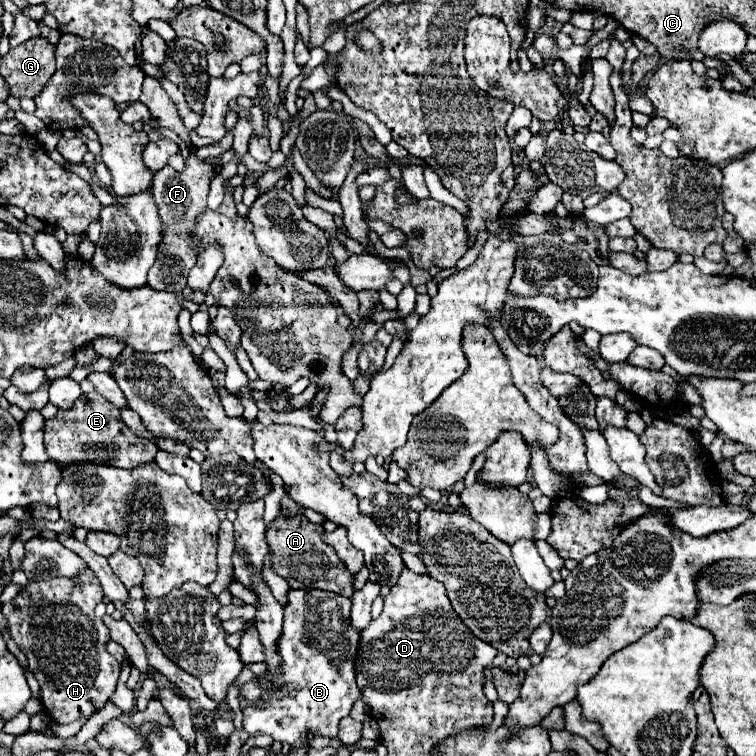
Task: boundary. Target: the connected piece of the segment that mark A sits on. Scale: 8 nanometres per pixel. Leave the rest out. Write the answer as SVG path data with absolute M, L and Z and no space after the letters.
M297 514L295 520L275 518L267 526L267 542L271 550L271 566L275 574L285 578L291 588L319 588L329 590L341 596L353 596L353 576L343 568L335 550L323 544L323 526L311 524L303 514Z

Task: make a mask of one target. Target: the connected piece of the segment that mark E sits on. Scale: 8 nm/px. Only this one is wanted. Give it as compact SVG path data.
M91 392L89 398L83 394L75 408L67 412L57 412L55 418L47 420L43 426L45 432L45 444L47 454L53 462L59 464L71 464L71 460L79 462L95 462L95 464L111 464L117 468L135 468L139 464L153 462L155 452L159 450L155 442L135 436L125 422L121 420L119 410L103 400L97 392Z

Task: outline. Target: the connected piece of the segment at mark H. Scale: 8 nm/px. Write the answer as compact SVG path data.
M85 568L71 578L59 576L47 582L29 582L25 592L3 604L11 636L25 652L41 686L41 704L57 724L67 724L81 716L89 718L115 692L121 664L105 650L109 628L93 614L101 600L103 588L97 576Z

